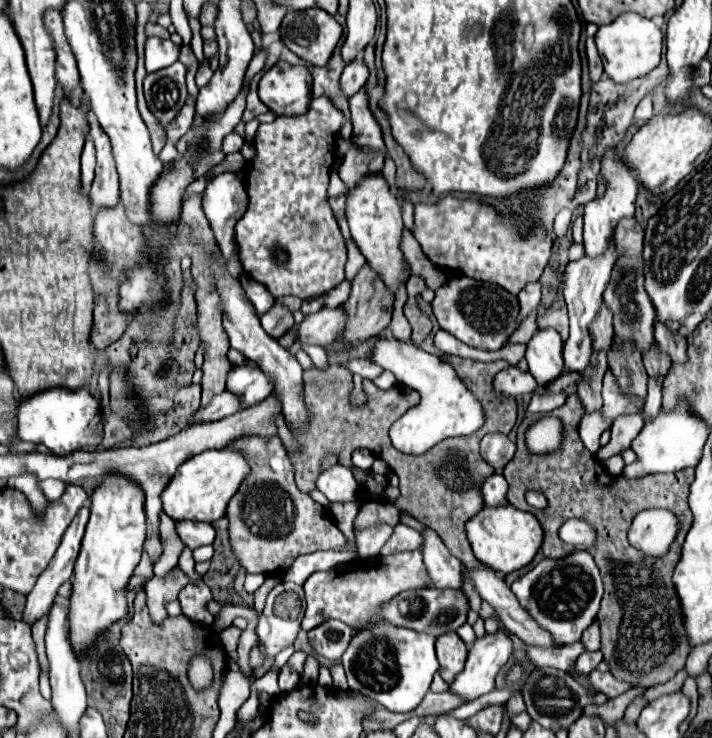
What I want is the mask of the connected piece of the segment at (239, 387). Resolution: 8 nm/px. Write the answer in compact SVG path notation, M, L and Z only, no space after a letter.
M234 366L228 374L226 390L240 396L242 406L248 408L272 394L274 384L258 366Z

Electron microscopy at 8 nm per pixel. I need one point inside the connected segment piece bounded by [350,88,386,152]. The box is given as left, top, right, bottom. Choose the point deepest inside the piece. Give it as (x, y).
(366, 130)

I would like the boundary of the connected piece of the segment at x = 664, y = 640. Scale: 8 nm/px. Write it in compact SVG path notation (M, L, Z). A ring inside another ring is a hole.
M570 394L566 404L552 410L552 416L564 422L564 442L562 448L552 454L530 454L524 442L524 432L540 418L538 414L526 414L518 426L516 454L504 468L504 478L510 484L508 502L518 508L532 512L544 530L542 550L546 558L562 558L576 548L562 542L558 536L560 526L570 518L582 518L596 530L594 546L586 548L600 568L604 580L604 598L598 612L600 634L602 634L602 654L610 664L610 672L632 686L658 686L676 676L684 668L686 656L690 652L690 638L686 636L684 616L680 600L672 582L674 566L680 560L680 548L684 536L692 524L692 512L688 508L688 488L694 480L694 468L684 468L666 476L646 476L638 480L628 480L624 476L610 476L604 464L590 454L582 440L578 438L578 422L586 414L580 398ZM538 490L548 498L546 510L534 510L526 502L526 492ZM646 508L666 508L676 514L680 522L678 536L670 546L668 554L662 558L644 556L640 550L630 546L626 534L634 516Z

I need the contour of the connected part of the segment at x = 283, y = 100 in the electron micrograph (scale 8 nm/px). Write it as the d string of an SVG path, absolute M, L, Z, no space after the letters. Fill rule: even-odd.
M278 62L274 64L260 80L258 92L260 92L260 100L276 114L276 116L298 116L304 114L310 108L310 100L312 100L312 92L310 92L310 84L312 84L312 76L306 70L306 66L292 66L288 62Z

